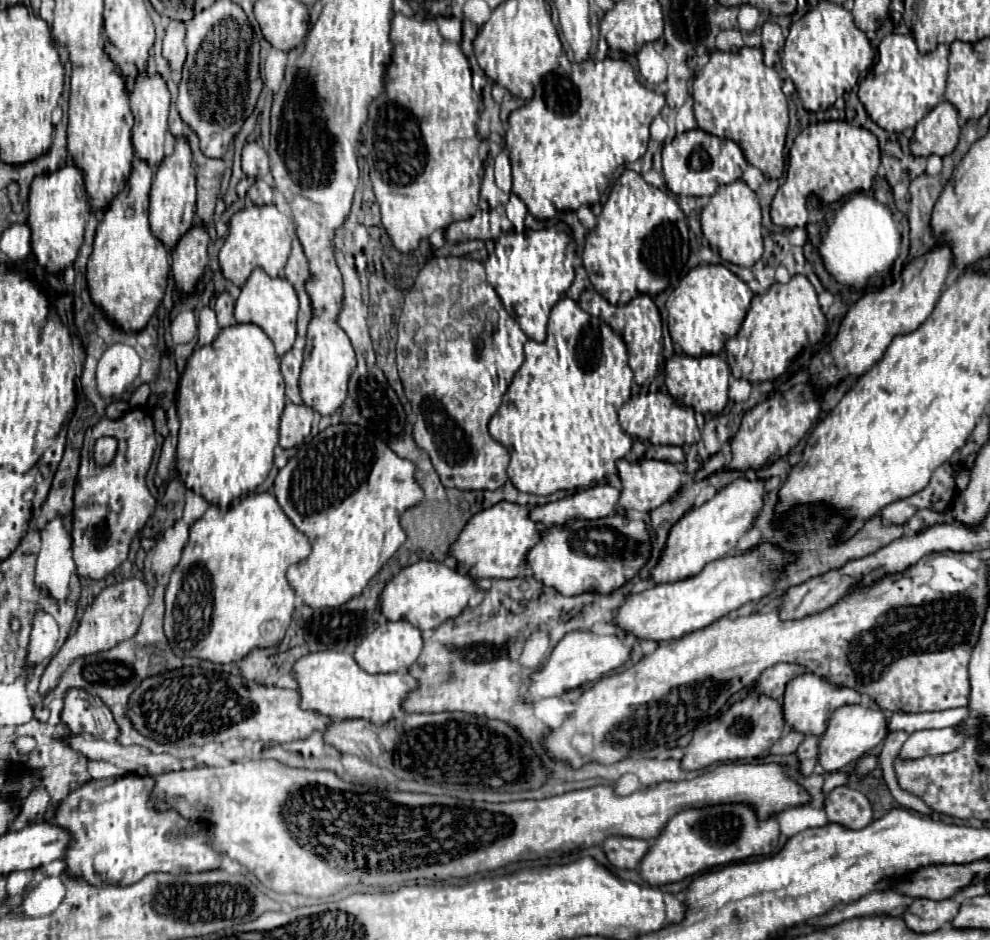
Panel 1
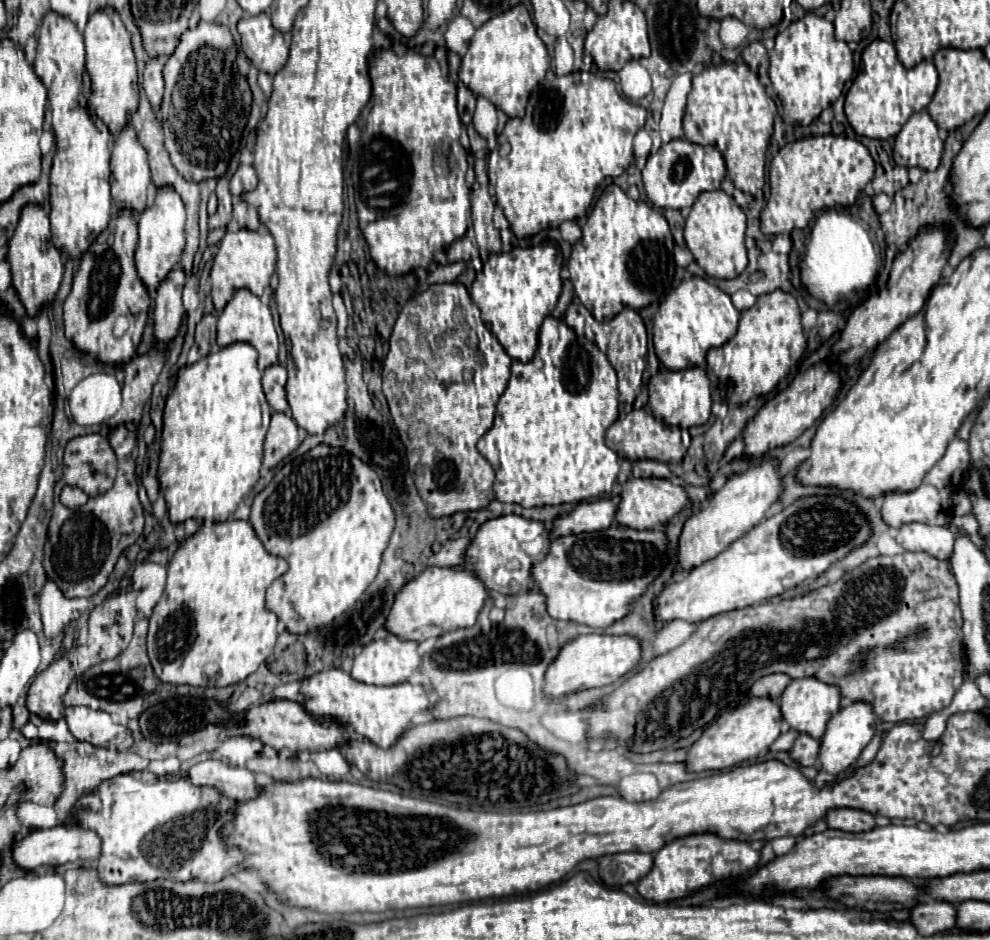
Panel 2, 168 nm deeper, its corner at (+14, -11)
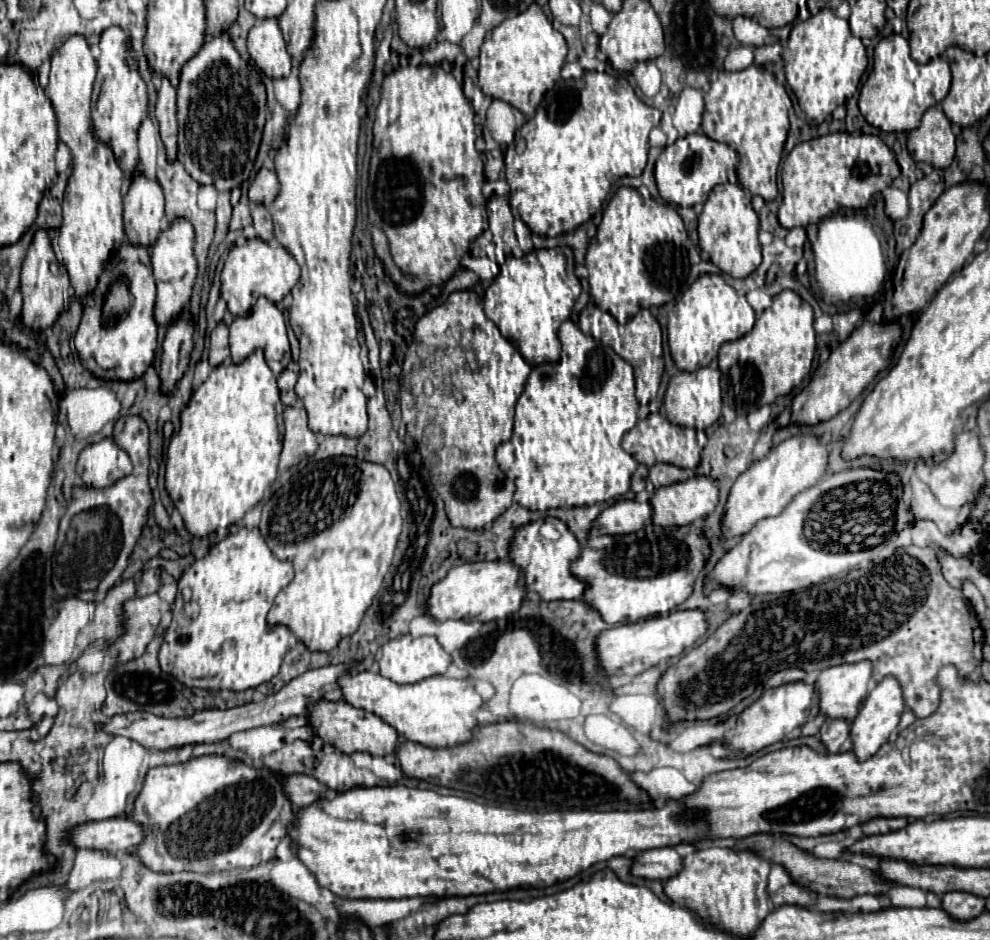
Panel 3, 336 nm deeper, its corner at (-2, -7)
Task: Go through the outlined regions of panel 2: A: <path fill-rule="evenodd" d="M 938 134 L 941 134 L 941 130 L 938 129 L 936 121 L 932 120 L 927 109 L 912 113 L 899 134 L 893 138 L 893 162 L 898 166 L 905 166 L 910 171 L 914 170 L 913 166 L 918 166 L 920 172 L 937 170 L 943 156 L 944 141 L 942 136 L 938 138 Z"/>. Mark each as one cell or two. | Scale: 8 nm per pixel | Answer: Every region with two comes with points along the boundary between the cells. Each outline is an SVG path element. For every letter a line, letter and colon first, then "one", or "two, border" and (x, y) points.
A: one

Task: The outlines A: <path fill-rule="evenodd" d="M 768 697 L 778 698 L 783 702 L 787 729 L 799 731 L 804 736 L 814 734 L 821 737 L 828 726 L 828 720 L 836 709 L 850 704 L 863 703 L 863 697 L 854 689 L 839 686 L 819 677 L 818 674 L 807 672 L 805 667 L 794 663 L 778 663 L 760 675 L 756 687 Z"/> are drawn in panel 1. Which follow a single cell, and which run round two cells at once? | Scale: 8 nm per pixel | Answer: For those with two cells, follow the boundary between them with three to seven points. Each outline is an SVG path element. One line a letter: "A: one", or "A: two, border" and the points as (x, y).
A: two, border (806, 672), (798, 674), (785, 686), (782, 699)

